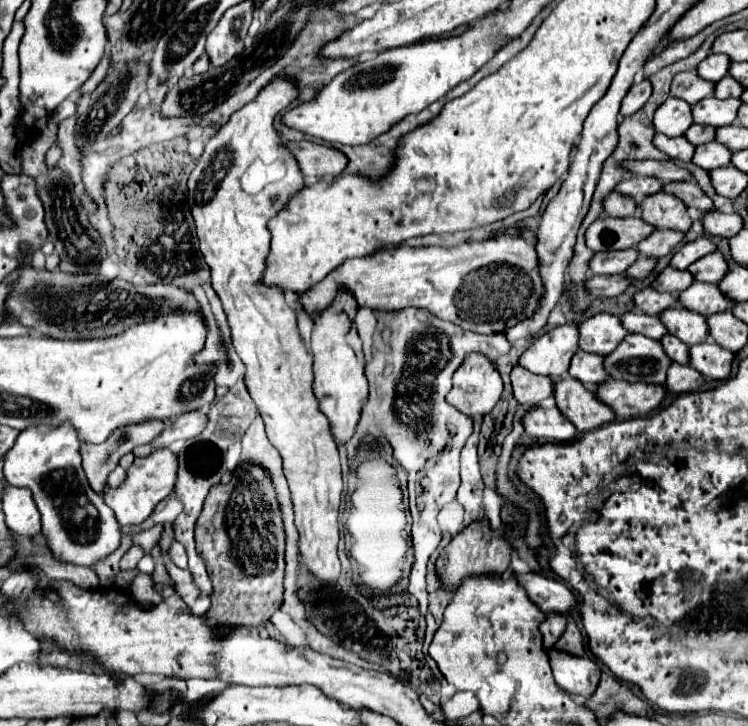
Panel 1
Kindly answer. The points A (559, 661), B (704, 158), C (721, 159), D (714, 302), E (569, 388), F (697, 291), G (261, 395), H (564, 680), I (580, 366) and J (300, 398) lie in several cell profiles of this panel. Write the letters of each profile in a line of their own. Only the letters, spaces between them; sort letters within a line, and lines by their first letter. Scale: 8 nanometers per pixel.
A H
B C
D F
E
G J
I

